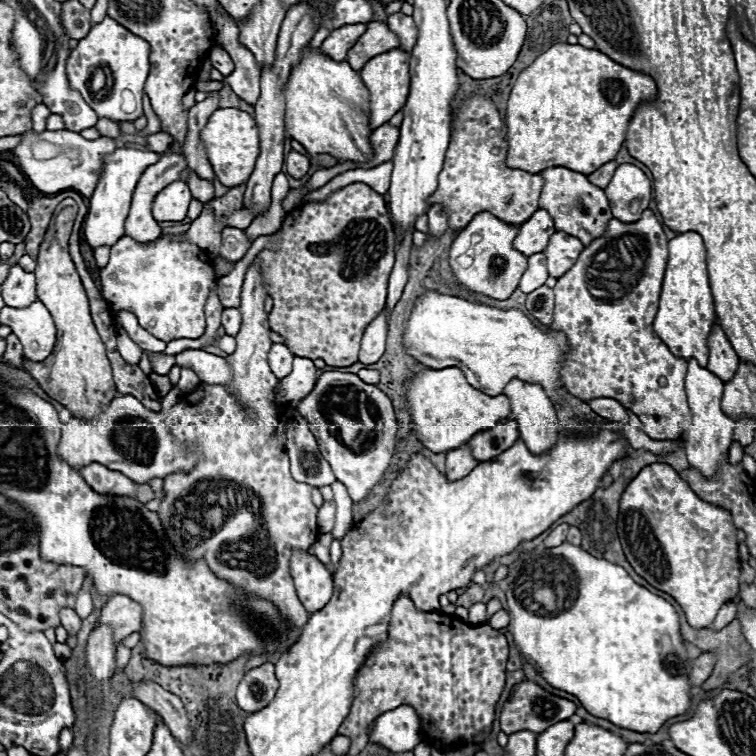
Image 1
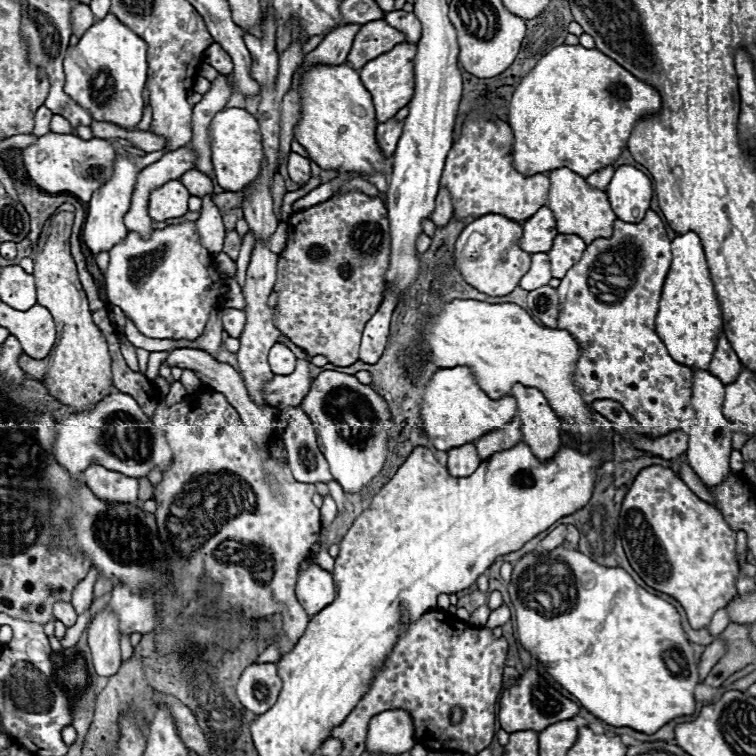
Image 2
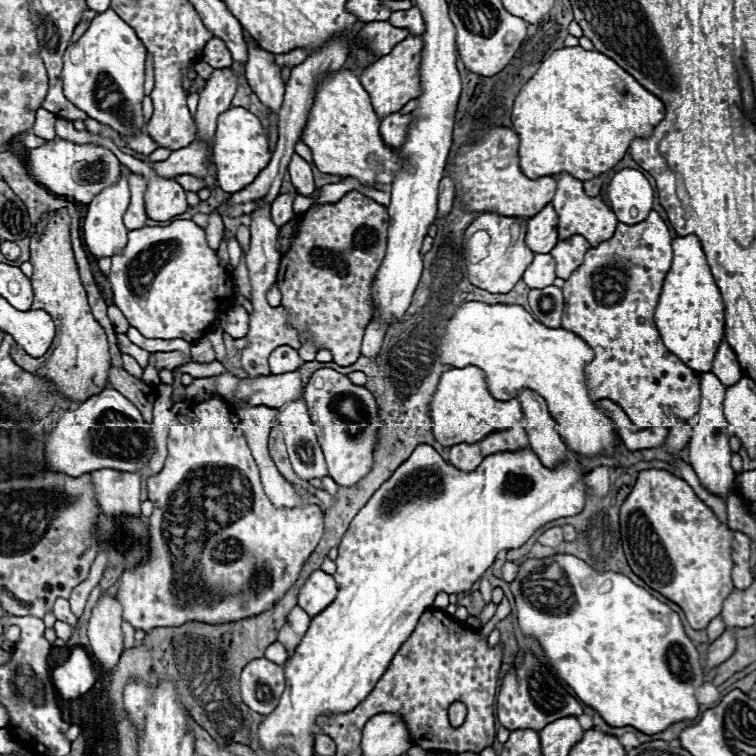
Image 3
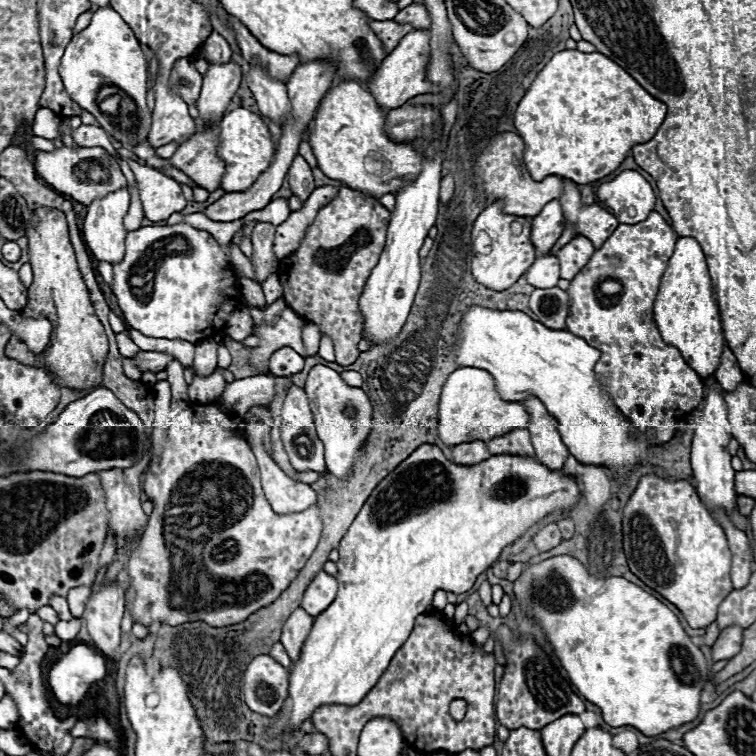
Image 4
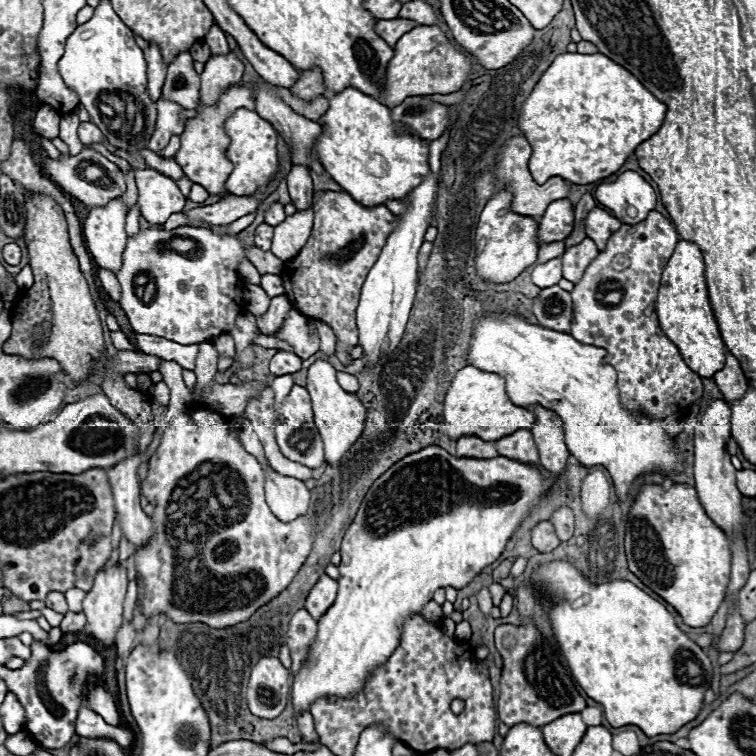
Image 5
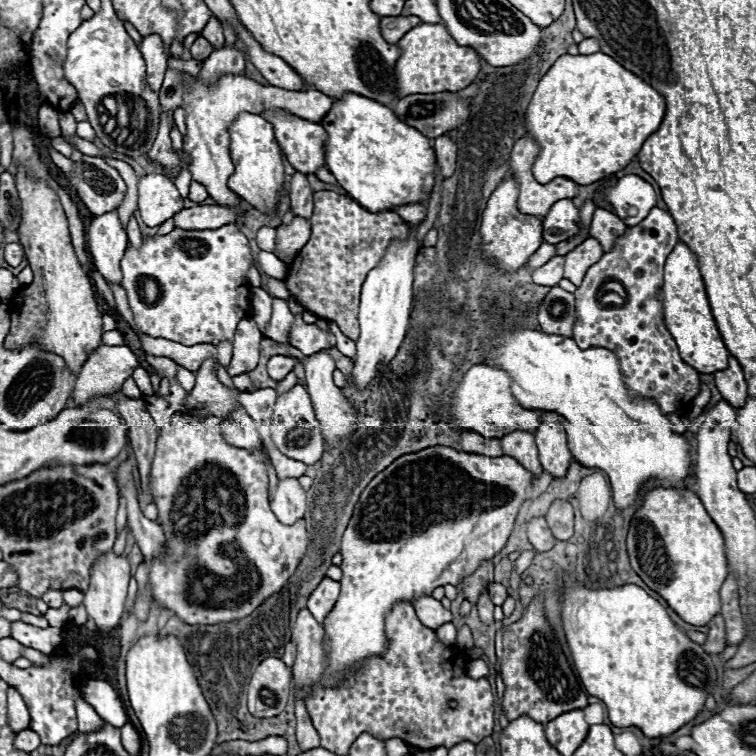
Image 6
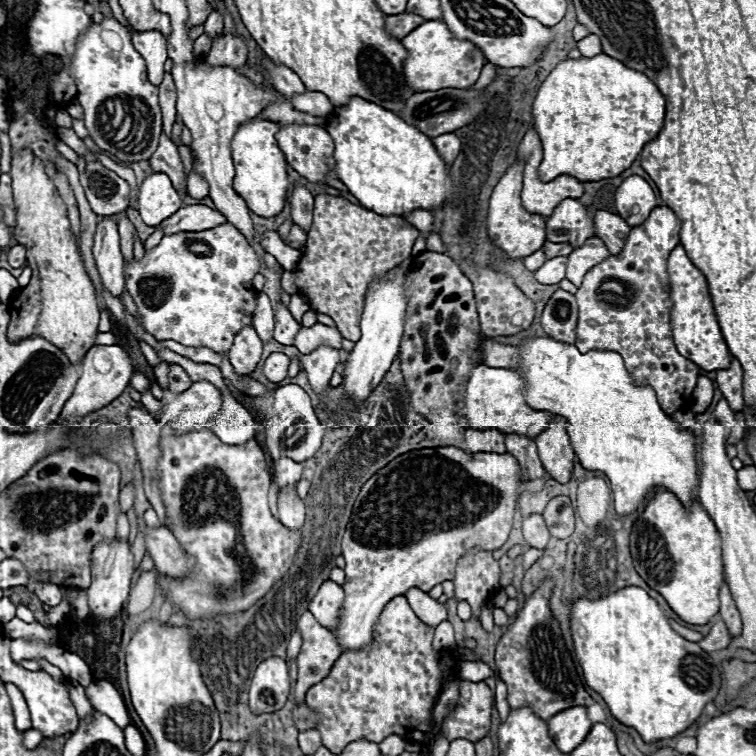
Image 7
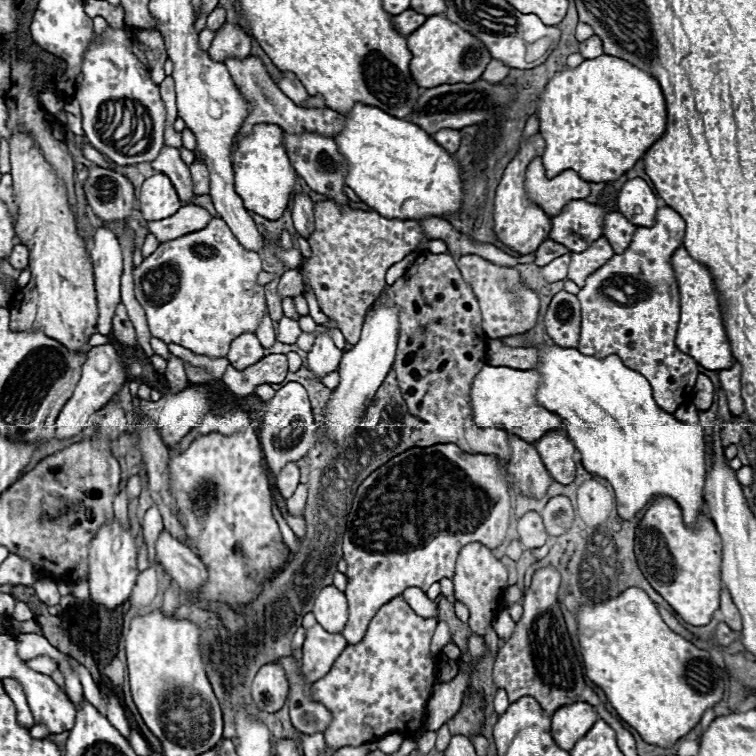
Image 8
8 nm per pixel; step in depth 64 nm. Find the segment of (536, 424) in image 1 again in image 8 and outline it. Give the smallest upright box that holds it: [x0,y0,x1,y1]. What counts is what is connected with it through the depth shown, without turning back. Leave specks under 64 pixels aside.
[536,430,576,484]

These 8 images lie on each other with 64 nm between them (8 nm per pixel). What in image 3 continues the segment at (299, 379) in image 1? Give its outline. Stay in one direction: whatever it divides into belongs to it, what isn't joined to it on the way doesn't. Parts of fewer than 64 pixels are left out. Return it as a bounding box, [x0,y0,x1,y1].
[236,370,304,408]

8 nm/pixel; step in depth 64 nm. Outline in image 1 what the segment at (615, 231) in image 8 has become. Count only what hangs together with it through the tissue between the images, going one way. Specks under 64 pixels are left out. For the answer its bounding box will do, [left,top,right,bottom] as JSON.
[538,166,612,246]

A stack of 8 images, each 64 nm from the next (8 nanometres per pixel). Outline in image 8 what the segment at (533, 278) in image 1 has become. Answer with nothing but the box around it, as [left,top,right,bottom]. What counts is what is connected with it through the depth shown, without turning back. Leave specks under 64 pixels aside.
[542,254,570,282]

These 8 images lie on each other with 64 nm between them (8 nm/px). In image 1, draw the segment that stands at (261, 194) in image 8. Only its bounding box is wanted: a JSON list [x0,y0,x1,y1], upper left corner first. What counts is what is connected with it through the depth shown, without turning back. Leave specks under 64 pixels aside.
[200,108,260,186]

